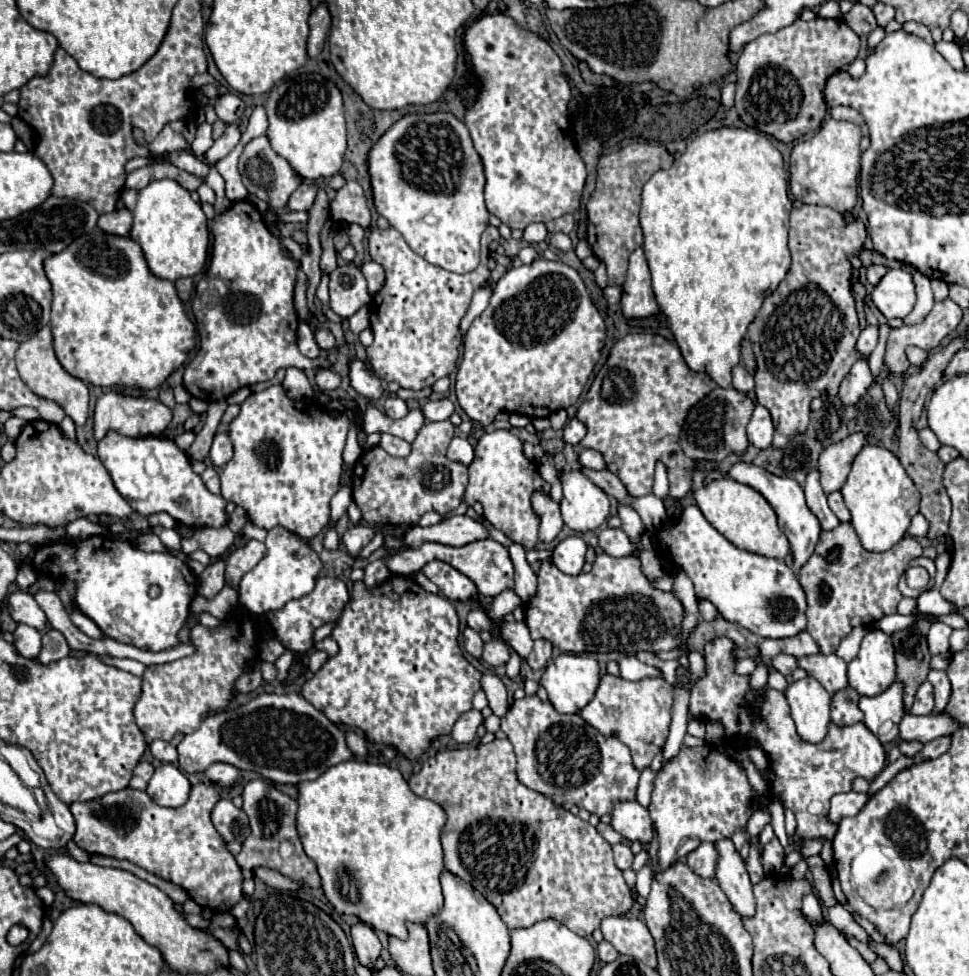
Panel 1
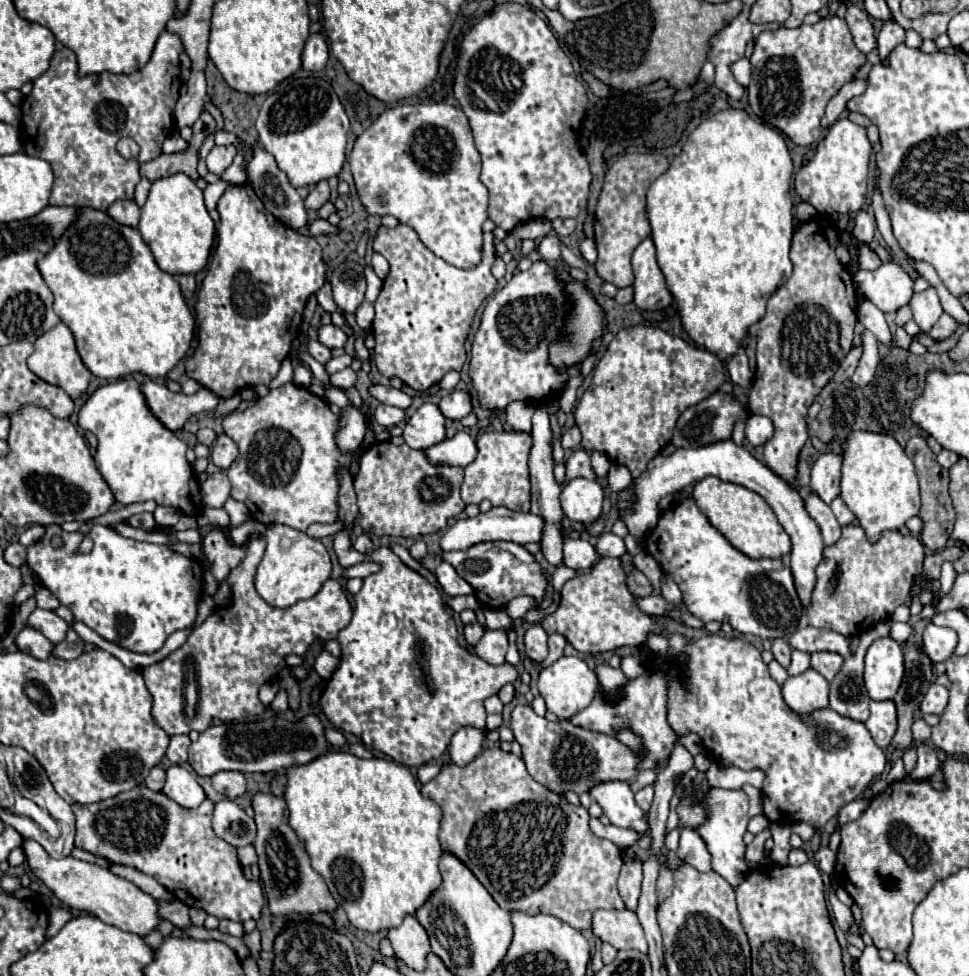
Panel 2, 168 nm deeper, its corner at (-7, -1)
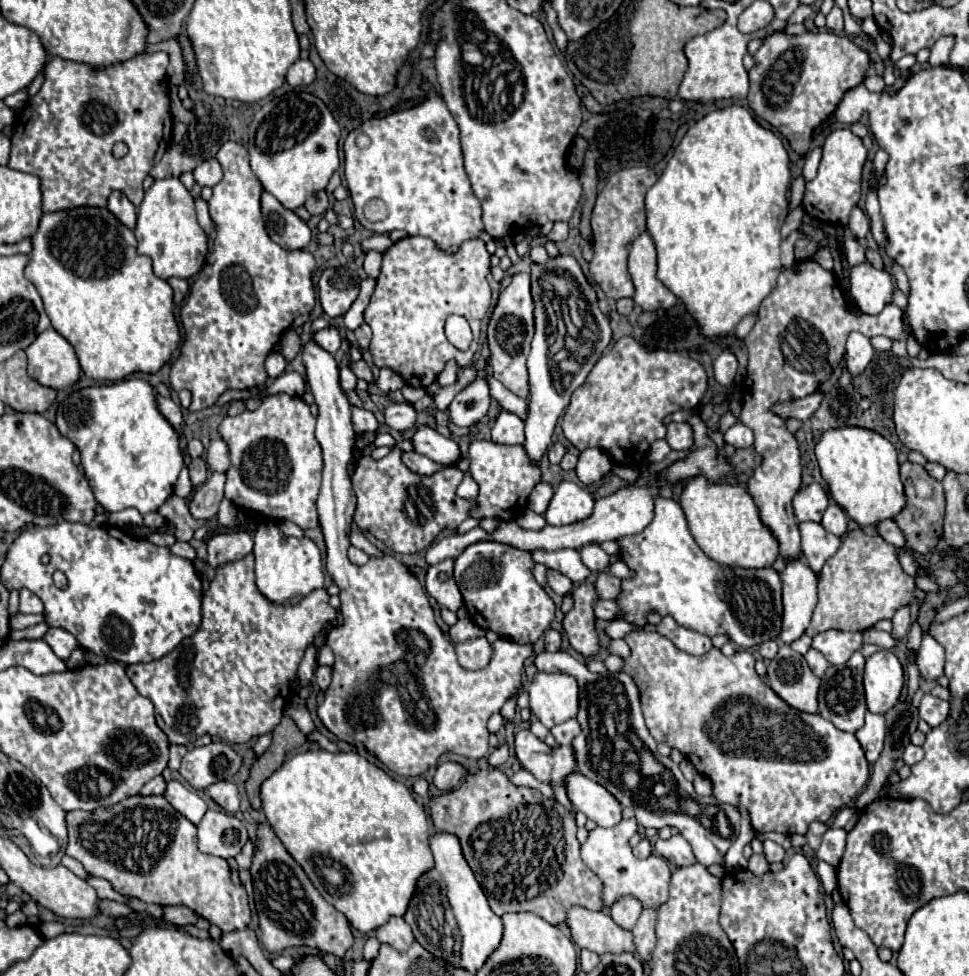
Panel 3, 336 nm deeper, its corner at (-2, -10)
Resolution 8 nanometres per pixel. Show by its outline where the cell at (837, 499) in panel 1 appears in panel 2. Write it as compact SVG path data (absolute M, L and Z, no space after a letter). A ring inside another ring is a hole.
M837 497L833 503L831 503L831 509L833 509L833 513L835 513L835 517L837 517L837 521L845 527L845 525L849 525L853 519L855 519L855 515L851 513L851 509L845 505L845 501L841 499L841 497Z

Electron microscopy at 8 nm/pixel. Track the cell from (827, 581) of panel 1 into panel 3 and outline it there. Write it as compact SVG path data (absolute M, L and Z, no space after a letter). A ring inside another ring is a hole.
M856 528L842 536L838 552L826 560L818 582L818 606L812 622L806 630L808 636L816 636L826 630L868 630L878 620L892 620L898 608L908 606L916 590L914 578L908 576L896 556L896 548L886 540L866 534Z

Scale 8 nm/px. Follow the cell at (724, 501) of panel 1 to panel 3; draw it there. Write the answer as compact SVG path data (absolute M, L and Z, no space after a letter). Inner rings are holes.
M706 476L688 480L680 496L680 506L688 518L690 532L704 554L718 564L742 568L766 568L778 558L778 544L764 528L752 496L740 486L730 482L710 482Z

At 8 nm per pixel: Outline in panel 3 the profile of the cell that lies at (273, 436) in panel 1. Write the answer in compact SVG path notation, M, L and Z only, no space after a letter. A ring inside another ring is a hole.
M272 394L266 396L260 408L244 410L238 416L226 416L218 428L222 440L230 448L232 464L226 472L226 488L224 496L242 508L256 510L272 520L290 520L302 530L318 526L316 498L320 490L322 478L322 450L314 436L316 418L310 414L308 404L302 398L288 394Z

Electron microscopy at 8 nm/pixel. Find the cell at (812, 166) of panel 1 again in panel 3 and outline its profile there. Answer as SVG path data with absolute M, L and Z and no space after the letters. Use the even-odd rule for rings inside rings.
M850 128L832 130L826 136L826 142L822 146L818 176L806 184L806 194L802 202L806 212L820 222L848 224L850 212L860 200L860 182L862 182L860 174L862 174L864 162L866 162L866 148L862 140L856 134L852 134Z

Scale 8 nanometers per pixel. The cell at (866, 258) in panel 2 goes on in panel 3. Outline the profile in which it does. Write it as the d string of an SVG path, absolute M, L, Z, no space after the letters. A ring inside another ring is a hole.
M846 236L844 238L844 252L846 252L846 258L848 258L848 264L850 266L856 266L856 264L866 262L866 258L864 258L866 248L860 246L854 236Z

